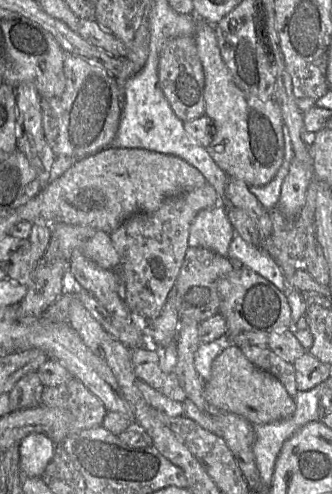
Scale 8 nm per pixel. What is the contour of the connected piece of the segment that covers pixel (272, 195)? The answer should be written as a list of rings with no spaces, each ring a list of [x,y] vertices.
[[[283,125],[284,159],[275,177],[263,186],[249,186],[250,192],[257,198],[259,203],[267,210],[277,208],[280,199],[281,186],[288,174],[290,164],[295,157],[289,130]]]

